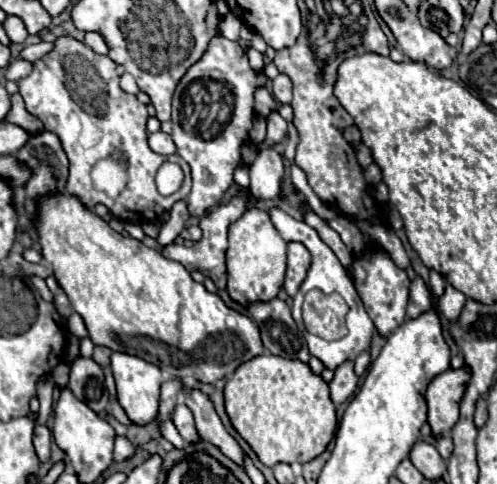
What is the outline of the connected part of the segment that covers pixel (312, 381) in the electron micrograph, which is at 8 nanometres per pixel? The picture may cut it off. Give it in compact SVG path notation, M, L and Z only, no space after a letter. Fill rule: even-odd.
M259 354L235 370L235 374L225 384L225 410L235 430L265 466L275 466L277 462L305 464L323 454L337 430L337 416L329 398L329 384L319 374L313 374L309 364L273 354Z

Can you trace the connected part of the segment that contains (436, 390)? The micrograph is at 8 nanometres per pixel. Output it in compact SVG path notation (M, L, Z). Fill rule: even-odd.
M461 366L457 370L449 368L431 380L425 398L429 406L427 422L431 424L435 436L449 432L453 424L459 420L459 406L469 380L471 380L469 366Z

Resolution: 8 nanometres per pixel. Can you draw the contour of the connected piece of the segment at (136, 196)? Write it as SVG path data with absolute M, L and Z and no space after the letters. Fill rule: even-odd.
M59 36L53 42L53 50L41 60L33 62L31 74L21 78L17 86L25 100L27 112L37 116L45 130L57 134L63 144L71 164L67 194L81 200L81 204L87 208L105 204L111 214L123 222L129 220L133 224L145 224L157 220L163 212L171 210L175 202L187 198L191 190L191 172L183 158L161 156L147 146L147 106L141 104L133 94L127 94L119 88L119 74L115 72L115 66L117 64L109 56L95 54L83 42L71 36ZM109 158L125 166L127 172L127 188L119 194L119 198L107 198L105 192L95 190L89 176L97 160ZM163 162L179 164L185 174L183 186L171 194L171 198L163 198L155 188L155 174Z

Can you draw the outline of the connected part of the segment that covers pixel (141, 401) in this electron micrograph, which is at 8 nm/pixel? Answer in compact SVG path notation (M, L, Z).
M113 352L111 354L111 372L115 376L115 384L117 384L117 400L121 404L121 408L127 412L127 416L135 422L135 424L149 424L155 416L157 416L157 406L159 406L159 386L161 386L161 370L151 364L145 362L143 358L135 358L131 354L123 354L123 352Z

